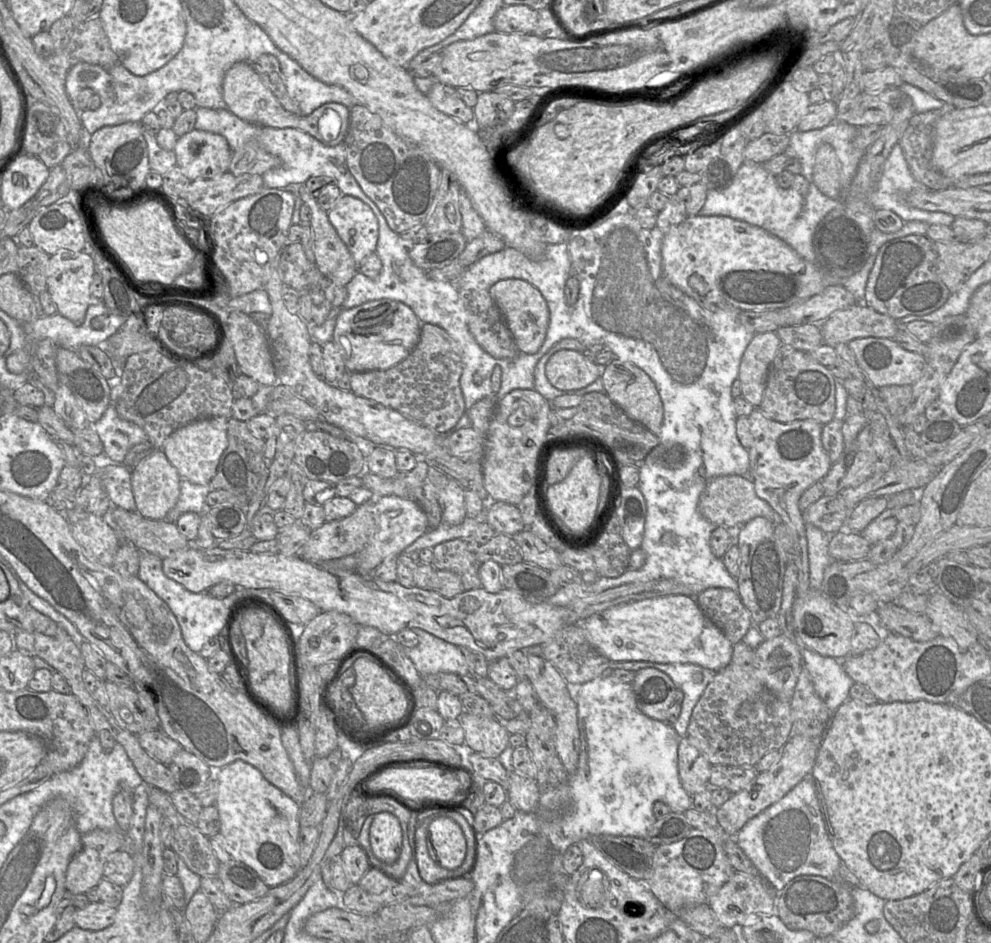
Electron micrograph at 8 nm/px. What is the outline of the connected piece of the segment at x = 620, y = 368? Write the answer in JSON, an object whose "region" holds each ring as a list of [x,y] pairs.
{"region":[[[615,358],[604,366],[601,379],[604,392],[634,421],[658,434],[663,423],[663,404],[654,381],[649,375],[634,365]]]}

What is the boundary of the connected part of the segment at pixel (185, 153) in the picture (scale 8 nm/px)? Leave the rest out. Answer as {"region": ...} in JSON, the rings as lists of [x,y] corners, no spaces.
{"region":[[[196,128],[178,138],[173,152],[176,165],[191,181],[226,173],[232,156],[223,136]]]}

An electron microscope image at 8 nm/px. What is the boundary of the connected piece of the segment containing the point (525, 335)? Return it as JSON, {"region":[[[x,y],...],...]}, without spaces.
{"region":[[[503,279],[488,290],[500,309],[520,353],[534,354],[541,348],[549,325],[549,309],[540,291],[522,279]]]}

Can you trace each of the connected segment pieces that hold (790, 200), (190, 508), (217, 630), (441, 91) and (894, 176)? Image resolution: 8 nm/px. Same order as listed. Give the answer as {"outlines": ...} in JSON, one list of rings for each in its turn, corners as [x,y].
{"outlines":[[[[745,161],[730,186],[723,190],[708,190],[700,215],[727,216],[763,228],[784,241],[808,262],[816,263],[812,245],[816,227],[843,201],[825,196],[813,182],[805,194],[800,194],[792,187],[783,189],[777,184],[775,176],[762,164]]],[[[186,479],[181,480],[180,496],[167,516],[169,522],[176,523],[178,518],[187,512],[202,514],[207,509],[206,499],[213,491],[210,484],[194,484]]],[[[140,551],[138,577],[168,605],[180,625],[183,640],[196,653],[199,653],[211,638],[228,635],[237,614],[248,603],[263,601],[273,604],[266,597],[267,592],[255,589],[237,588],[234,593],[225,598],[213,598],[207,592],[192,593],[168,578],[162,569],[162,558],[147,551]]],[[[435,81],[426,97],[438,111],[460,121],[463,124],[473,124],[474,112],[459,97],[456,88]]],[[[896,144],[887,160],[884,163],[882,172],[877,180],[875,188],[869,194],[869,202],[874,209],[888,209],[897,213],[904,222],[922,221],[929,225],[940,224],[951,226],[955,218],[951,214],[939,211],[926,211],[911,206],[908,202],[908,197],[917,190],[928,189],[924,184],[918,182],[912,175],[907,161],[905,159],[902,148]]]]}

